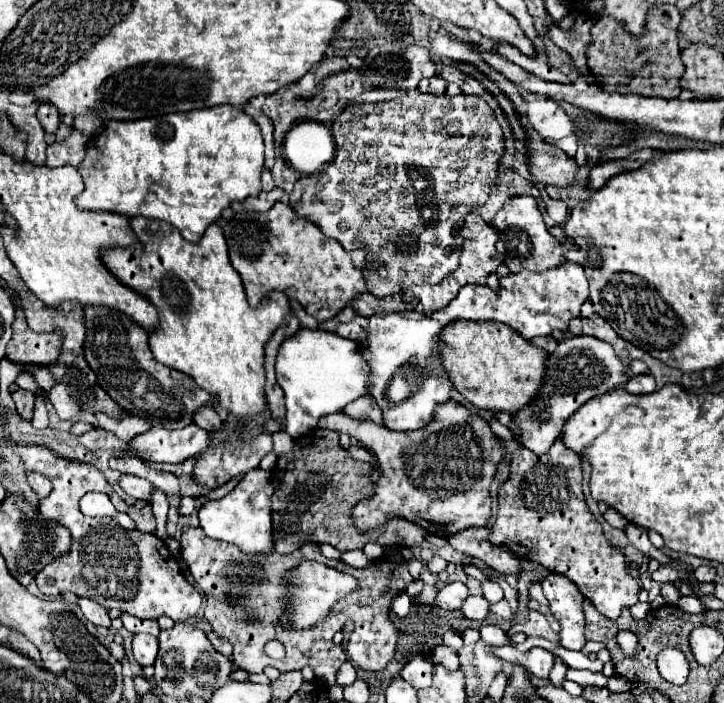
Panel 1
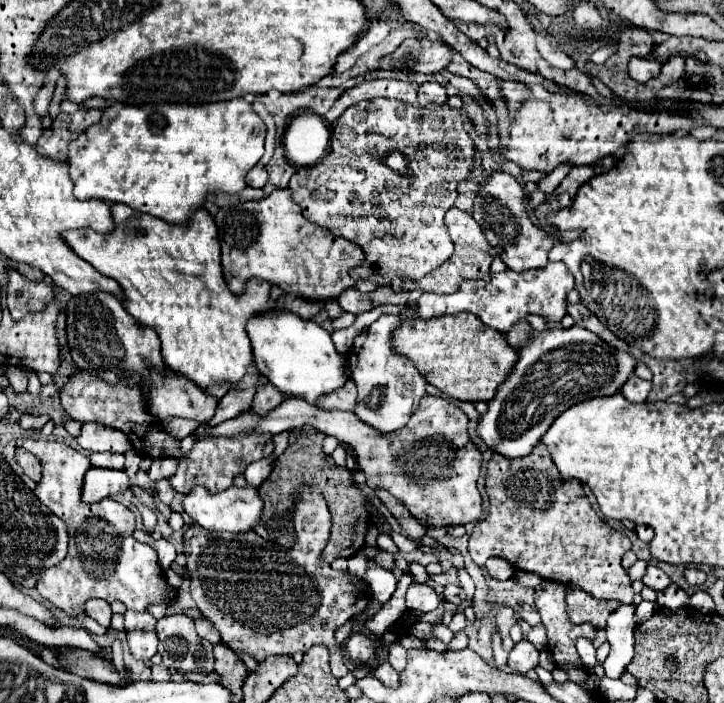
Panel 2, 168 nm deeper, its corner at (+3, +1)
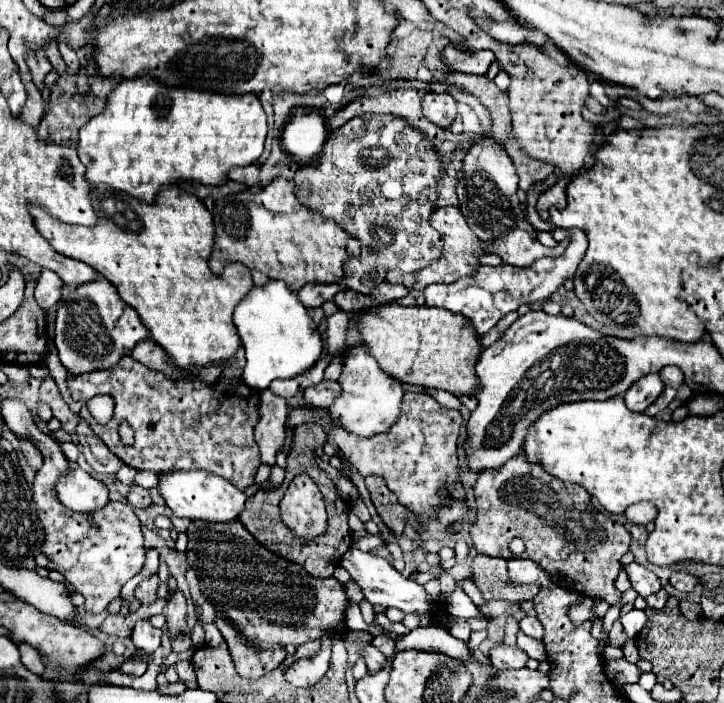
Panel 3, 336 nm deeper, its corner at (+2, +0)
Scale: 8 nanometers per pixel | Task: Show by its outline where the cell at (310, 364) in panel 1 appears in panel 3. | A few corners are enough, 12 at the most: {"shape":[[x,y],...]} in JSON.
{"shape":[[283,280],[233,310],[255,390],[309,370],[317,324]]}

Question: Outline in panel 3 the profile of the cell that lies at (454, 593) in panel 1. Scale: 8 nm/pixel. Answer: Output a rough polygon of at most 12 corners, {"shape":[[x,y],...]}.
{"shape":[[349,548],[339,564],[373,606],[435,610],[385,558]]}

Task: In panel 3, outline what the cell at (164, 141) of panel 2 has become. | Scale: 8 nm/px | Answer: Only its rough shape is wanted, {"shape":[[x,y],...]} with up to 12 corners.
{"shape":[[121,80],[79,130],[87,182],[143,202],[221,184],[267,136],[257,94]]}

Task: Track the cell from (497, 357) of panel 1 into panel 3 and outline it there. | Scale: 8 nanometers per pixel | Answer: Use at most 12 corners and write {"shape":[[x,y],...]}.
{"shape":[[385,302],[359,340],[403,384],[473,394],[479,336],[461,314]]}

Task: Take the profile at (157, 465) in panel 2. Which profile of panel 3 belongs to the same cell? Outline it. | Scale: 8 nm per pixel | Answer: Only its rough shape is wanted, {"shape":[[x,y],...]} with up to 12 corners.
{"shape":[[137,472],[133,484],[143,488],[157,486],[157,474]]}

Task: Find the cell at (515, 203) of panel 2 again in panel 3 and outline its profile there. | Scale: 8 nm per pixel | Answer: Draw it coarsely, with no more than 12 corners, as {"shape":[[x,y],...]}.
{"shape":[[487,134],[457,174],[459,210],[511,266],[559,256],[525,220],[519,176]]}

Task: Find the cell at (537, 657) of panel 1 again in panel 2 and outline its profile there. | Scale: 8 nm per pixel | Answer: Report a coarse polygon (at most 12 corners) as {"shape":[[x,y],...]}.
{"shape":[[520,641],[508,653],[514,673],[528,673],[538,665],[538,651]]}

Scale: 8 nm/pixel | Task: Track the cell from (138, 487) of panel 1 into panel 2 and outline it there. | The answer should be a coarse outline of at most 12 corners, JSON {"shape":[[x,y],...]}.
{"shape":[[92,467],[84,477],[82,499],[124,493],[126,471]]}

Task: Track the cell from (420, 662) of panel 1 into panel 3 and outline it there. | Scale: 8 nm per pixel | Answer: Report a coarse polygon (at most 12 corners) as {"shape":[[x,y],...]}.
{"shape":[[385,634],[371,640],[379,652],[391,656],[395,642]]}

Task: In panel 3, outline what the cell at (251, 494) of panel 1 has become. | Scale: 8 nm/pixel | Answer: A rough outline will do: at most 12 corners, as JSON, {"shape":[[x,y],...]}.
{"shape":[[207,470],[159,474],[179,518],[231,522],[245,492]]}

